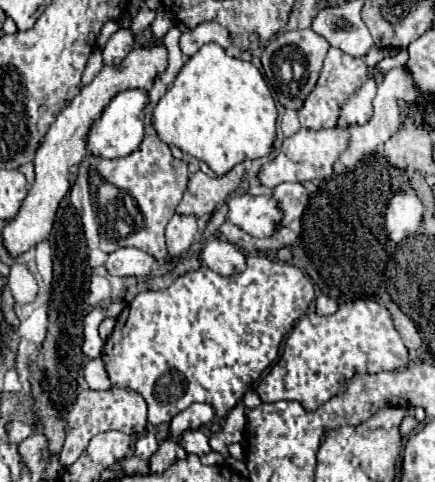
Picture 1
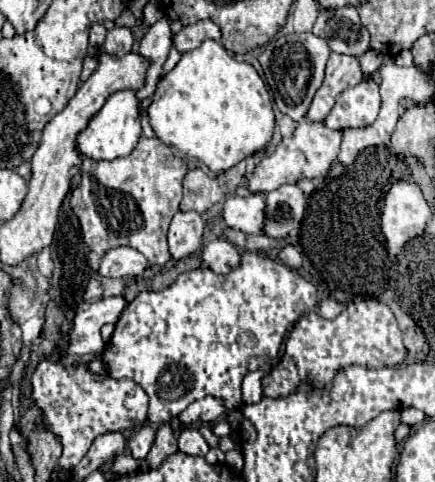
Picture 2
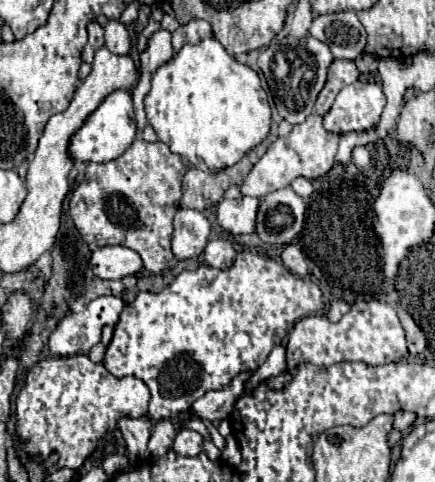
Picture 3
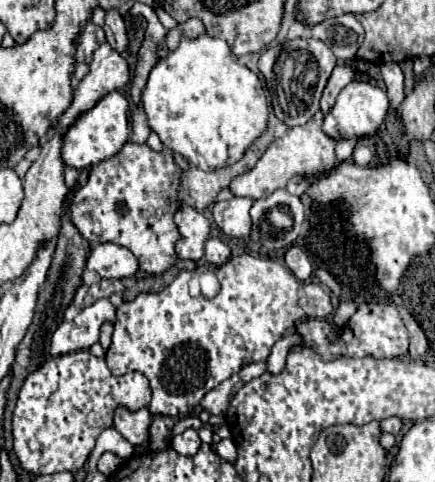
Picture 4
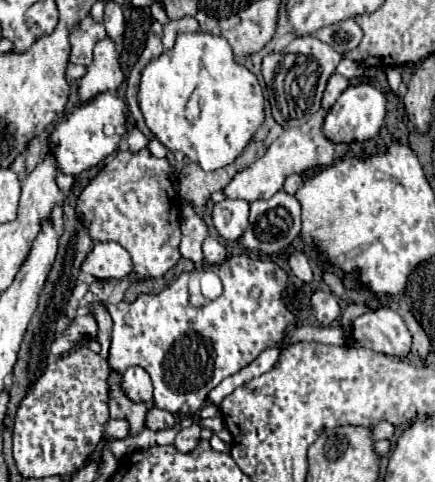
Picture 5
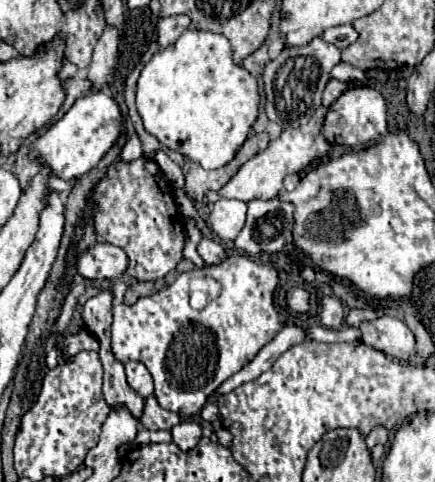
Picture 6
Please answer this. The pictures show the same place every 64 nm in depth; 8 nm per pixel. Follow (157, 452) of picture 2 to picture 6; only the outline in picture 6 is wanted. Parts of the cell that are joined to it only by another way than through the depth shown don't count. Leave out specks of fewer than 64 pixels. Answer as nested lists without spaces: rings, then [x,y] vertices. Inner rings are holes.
[[[148,396],[148,400],[144,400],[144,412],[140,422],[148,430],[170,430],[174,424],[180,422],[180,416],[168,412],[166,408],[160,408],[160,404],[156,404],[156,398]]]

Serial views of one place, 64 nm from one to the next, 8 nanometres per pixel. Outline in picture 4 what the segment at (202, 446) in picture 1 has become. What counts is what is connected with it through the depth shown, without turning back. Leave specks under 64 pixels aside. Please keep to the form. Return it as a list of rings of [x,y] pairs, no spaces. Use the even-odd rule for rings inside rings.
[[[188,428],[188,430],[184,430],[182,434],[174,436],[174,440],[172,440],[170,446],[172,446],[178,454],[192,456],[192,454],[198,452],[200,444],[202,444],[202,442],[200,442],[200,438],[198,438],[198,432],[196,432],[194,428]]]

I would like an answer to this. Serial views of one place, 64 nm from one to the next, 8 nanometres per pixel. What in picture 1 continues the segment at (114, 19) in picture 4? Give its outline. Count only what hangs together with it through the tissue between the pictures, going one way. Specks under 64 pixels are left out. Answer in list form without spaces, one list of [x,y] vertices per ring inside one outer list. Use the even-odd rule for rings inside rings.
[[[118,30],[110,36],[110,40],[106,42],[106,46],[102,48],[104,54],[104,64],[120,64],[120,60],[132,50],[134,46],[134,38],[130,34],[130,30]]]

